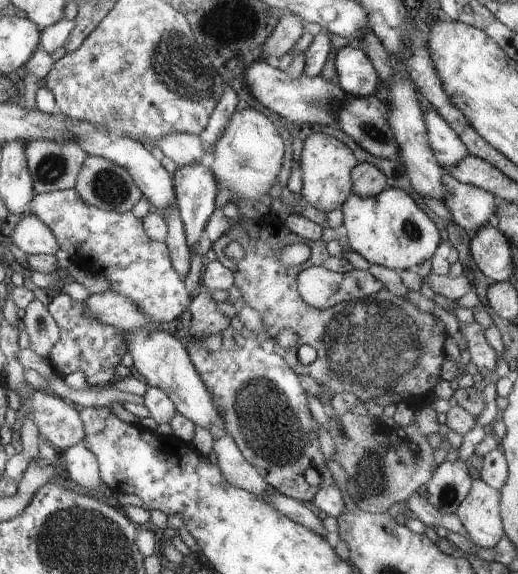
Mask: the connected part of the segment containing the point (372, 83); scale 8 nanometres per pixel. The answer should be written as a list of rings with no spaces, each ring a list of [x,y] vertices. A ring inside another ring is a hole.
[[[354,44],[342,47],[336,53],[335,69],[342,90],[355,97],[370,96],[381,83],[368,55]]]

